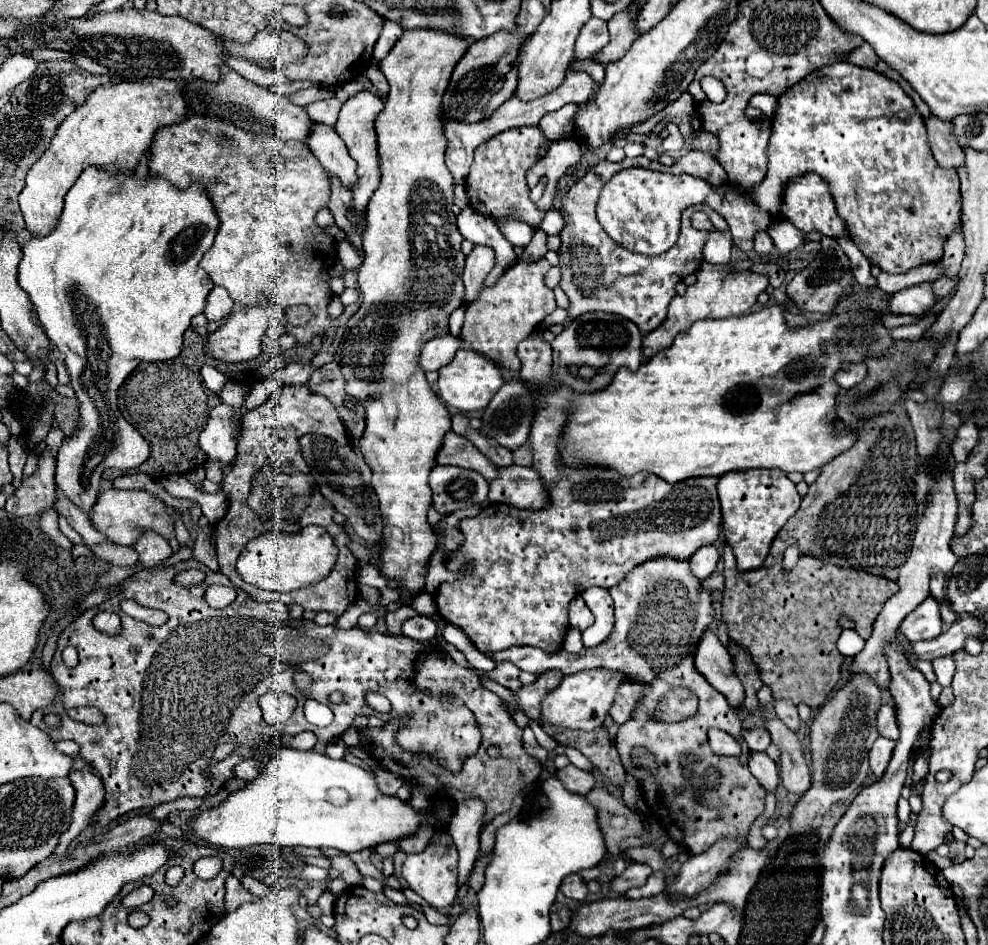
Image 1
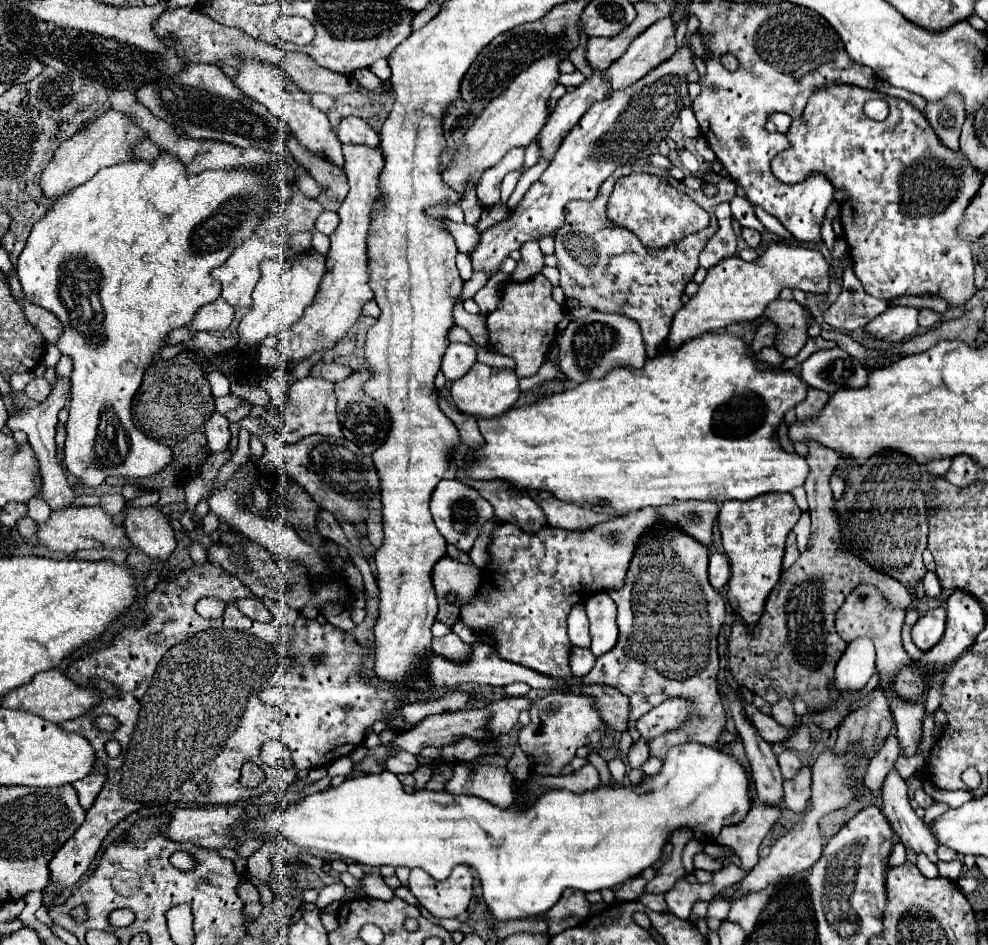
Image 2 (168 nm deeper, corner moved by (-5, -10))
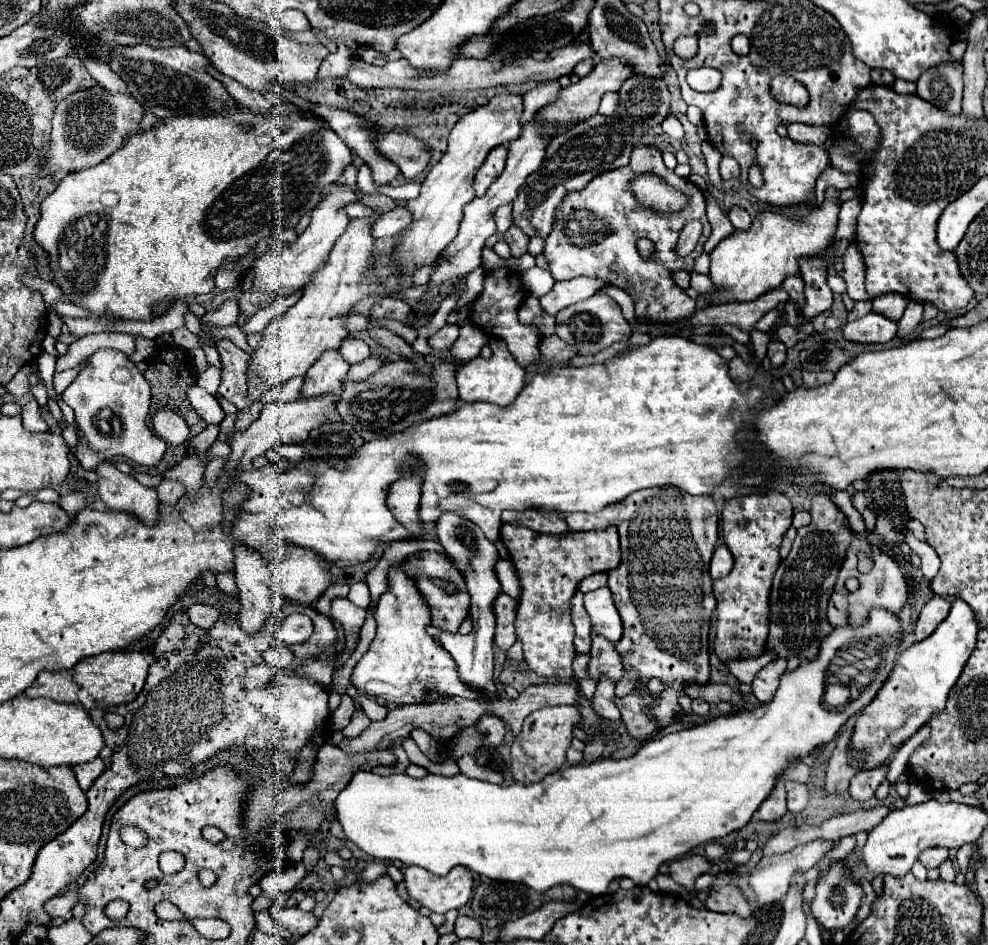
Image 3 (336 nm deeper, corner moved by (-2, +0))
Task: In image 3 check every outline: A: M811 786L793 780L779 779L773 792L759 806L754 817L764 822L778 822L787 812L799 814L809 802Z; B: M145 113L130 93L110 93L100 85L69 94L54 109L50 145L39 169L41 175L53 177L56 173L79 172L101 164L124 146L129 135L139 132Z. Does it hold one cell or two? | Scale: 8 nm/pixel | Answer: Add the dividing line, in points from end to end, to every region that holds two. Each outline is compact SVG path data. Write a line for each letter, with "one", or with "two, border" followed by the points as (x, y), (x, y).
A: two, border (784, 781), (786, 809), (788, 811)
B: one

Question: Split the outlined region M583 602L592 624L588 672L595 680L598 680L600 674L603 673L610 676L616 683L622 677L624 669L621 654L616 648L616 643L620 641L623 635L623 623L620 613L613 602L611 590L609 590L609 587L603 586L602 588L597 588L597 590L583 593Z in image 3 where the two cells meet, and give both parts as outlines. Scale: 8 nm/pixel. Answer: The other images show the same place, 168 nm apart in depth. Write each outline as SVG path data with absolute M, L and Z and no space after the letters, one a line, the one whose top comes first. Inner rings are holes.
M603 586L583 593L583 602L595 633L614 643L620 641L623 635L623 623L609 587Z
M591 629L591 650L589 655L588 672L598 680L600 674L606 674L616 683L622 677L624 665L616 643Z

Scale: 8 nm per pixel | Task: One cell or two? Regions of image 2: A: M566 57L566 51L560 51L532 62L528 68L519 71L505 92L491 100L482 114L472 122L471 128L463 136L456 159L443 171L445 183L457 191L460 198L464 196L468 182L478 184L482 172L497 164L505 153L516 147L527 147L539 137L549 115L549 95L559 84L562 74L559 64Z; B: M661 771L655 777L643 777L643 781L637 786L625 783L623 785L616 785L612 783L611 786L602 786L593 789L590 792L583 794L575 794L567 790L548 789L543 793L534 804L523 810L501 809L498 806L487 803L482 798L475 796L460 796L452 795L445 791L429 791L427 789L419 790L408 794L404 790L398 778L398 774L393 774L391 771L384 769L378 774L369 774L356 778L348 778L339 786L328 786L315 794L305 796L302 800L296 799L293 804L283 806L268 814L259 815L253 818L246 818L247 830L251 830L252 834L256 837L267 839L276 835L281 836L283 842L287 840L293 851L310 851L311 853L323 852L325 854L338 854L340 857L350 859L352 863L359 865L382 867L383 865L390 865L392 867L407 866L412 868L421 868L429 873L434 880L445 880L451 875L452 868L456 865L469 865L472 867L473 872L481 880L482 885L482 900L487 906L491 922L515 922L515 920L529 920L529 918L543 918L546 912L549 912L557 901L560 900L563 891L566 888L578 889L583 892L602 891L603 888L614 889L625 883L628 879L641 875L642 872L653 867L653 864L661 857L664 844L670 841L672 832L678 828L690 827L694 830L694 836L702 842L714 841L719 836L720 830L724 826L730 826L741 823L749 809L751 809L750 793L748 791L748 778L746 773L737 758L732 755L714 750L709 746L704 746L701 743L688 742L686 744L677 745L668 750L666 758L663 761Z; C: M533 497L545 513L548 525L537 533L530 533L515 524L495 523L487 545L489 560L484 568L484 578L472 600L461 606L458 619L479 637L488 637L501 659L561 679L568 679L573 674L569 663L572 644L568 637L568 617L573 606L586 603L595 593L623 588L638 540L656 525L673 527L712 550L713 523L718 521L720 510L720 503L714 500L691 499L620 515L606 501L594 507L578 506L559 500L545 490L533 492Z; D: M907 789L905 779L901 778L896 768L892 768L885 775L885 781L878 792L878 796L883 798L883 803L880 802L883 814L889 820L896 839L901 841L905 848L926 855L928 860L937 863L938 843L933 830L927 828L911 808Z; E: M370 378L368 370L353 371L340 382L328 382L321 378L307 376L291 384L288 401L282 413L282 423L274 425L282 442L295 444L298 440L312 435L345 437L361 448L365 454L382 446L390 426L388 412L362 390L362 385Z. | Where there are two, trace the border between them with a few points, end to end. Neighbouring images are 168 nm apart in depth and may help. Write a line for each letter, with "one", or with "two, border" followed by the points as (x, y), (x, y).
A: one
B: one
C: two, border (596, 507), (607, 518), (590, 527), (569, 530), (548, 525)
D: one
E: two, border (334, 383), (335, 411), (343, 436)

